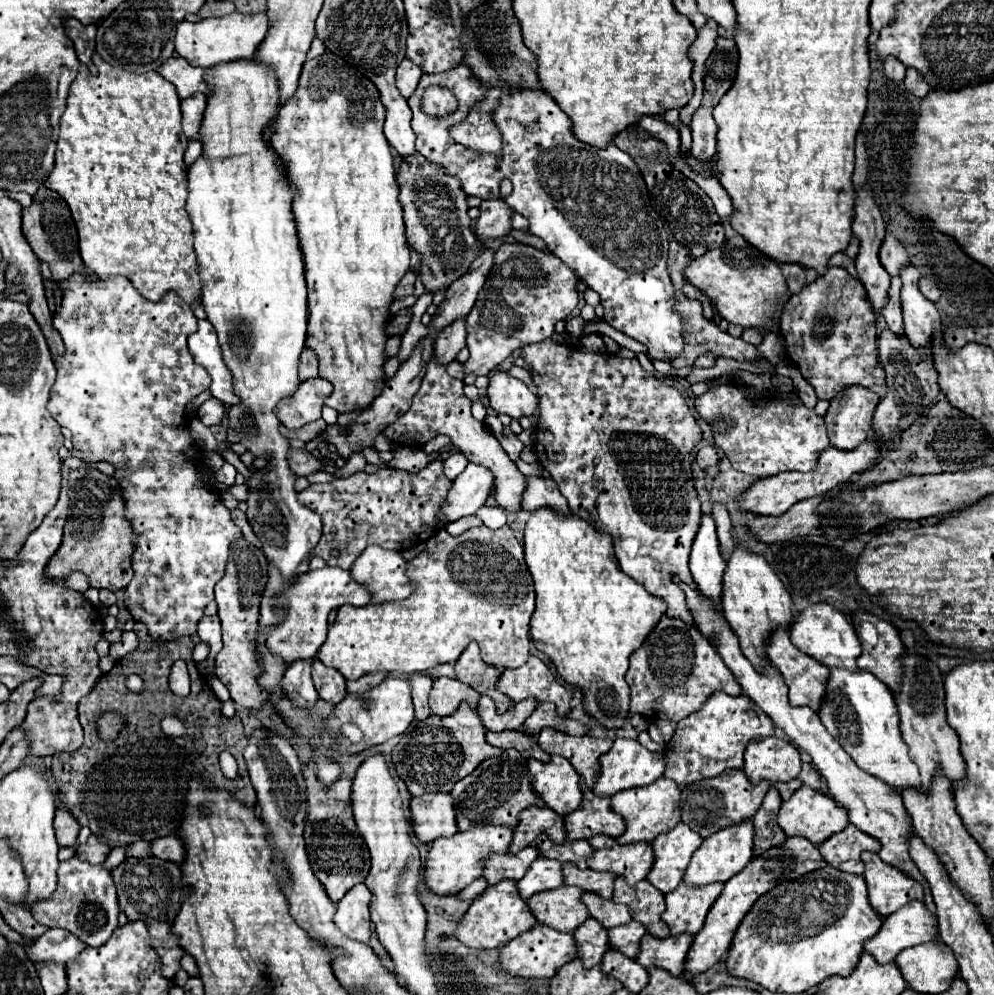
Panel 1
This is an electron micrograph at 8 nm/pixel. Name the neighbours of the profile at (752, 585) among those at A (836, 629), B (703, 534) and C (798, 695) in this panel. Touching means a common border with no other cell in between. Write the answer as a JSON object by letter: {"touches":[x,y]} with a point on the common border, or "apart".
{"A":{"touches":[791,621]},"B":{"touches":[721,579]},"C":{"touches":[768,637]}}

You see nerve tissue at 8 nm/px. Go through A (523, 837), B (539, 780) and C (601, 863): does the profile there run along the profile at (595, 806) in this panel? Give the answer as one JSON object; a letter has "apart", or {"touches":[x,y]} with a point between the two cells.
{"A":{"touches":[564,827]},"B":{"touches":[579,804]},"C":{"touches":[603,834]}}

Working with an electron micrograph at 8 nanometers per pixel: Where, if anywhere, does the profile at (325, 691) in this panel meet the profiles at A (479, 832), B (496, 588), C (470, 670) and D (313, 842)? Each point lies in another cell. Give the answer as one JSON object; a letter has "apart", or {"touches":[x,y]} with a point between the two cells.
{"A":"apart","B":{"touches":[332,668]},"C":"apart","D":"apart"}

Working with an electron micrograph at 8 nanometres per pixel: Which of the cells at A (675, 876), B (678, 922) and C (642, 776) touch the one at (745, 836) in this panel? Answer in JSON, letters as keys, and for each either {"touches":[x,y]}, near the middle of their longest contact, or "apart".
{"A":{"touches":[690,859]},"B":{"touches":[703,884]},"C":"apart"}

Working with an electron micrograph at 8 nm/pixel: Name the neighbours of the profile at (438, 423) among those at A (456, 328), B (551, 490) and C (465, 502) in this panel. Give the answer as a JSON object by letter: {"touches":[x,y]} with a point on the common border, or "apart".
{"A":{"touches":[437,359]},"B":{"touches":[521,492]},"C":{"touches":[489,471]}}

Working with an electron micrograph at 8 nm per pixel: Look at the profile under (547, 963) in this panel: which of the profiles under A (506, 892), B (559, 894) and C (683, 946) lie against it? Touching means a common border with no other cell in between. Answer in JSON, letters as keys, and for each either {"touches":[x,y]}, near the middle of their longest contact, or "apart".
{"A":{"touches":[518,935]},"B":{"touches":[554,928]},"C":"apart"}

